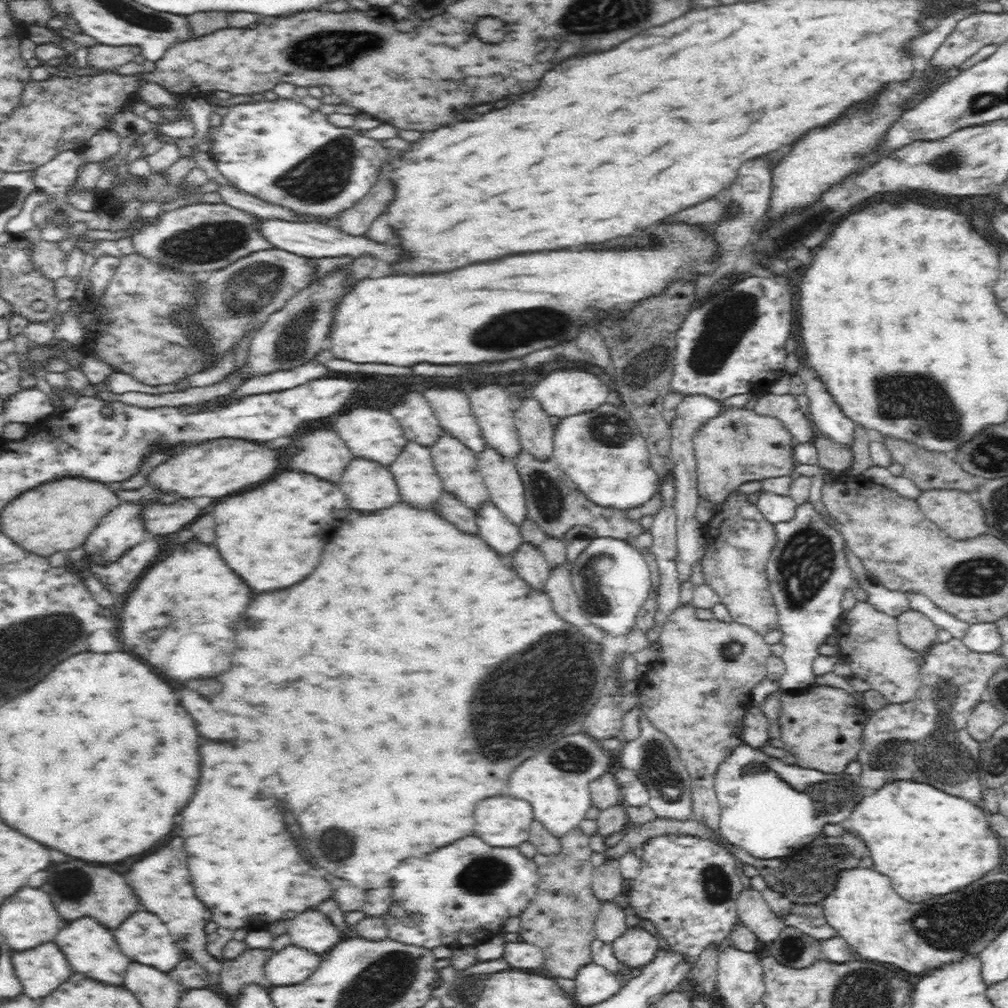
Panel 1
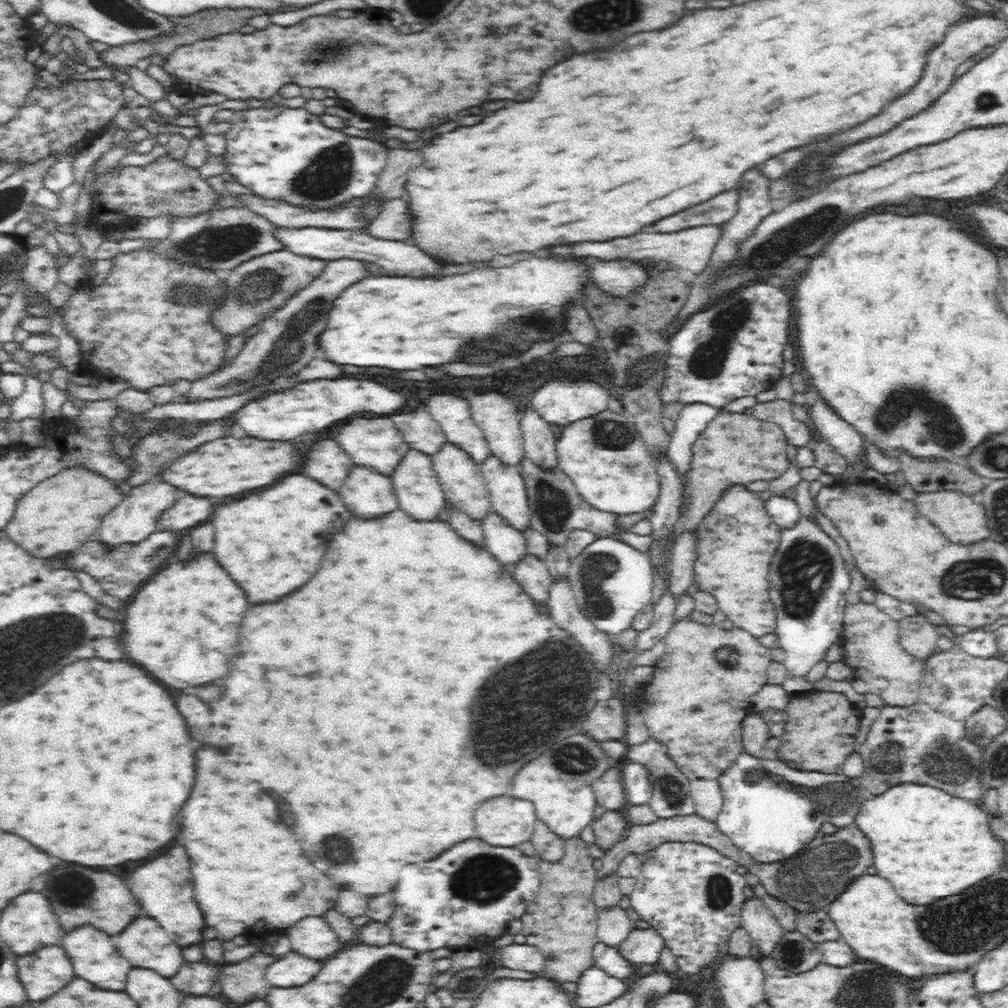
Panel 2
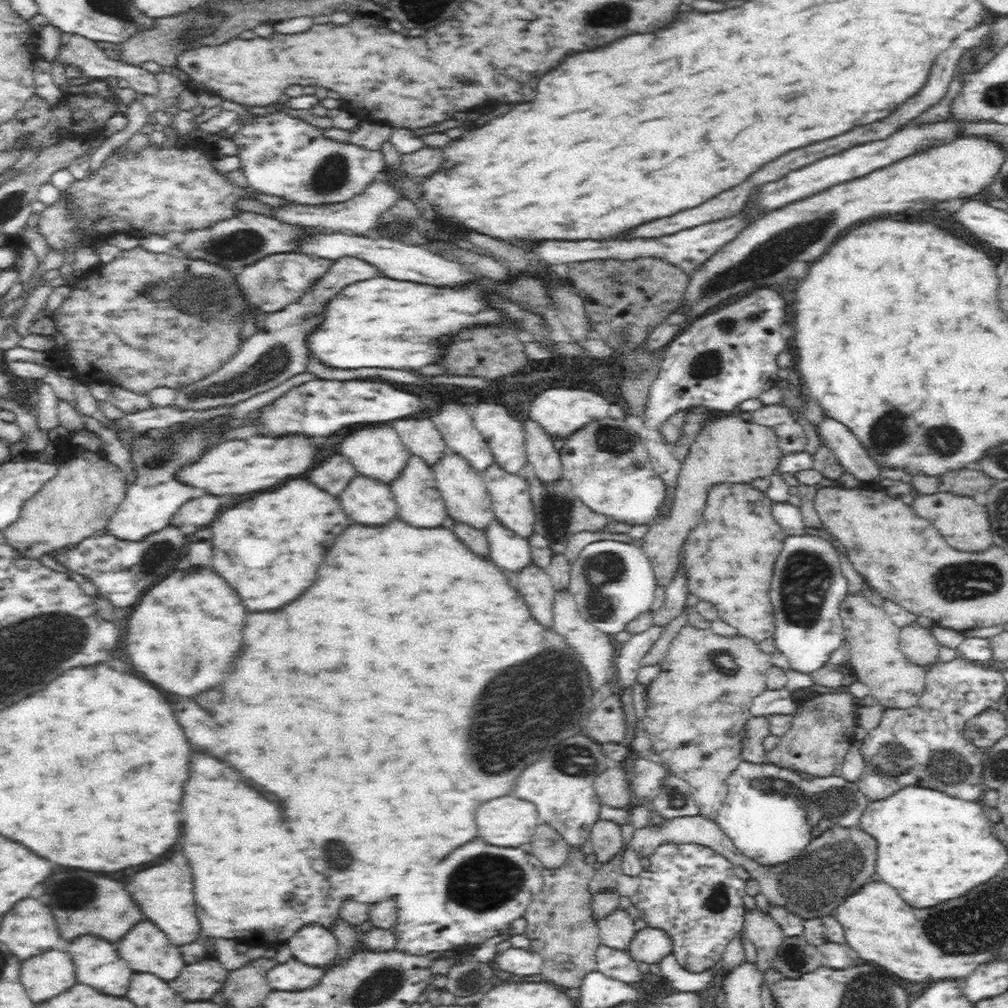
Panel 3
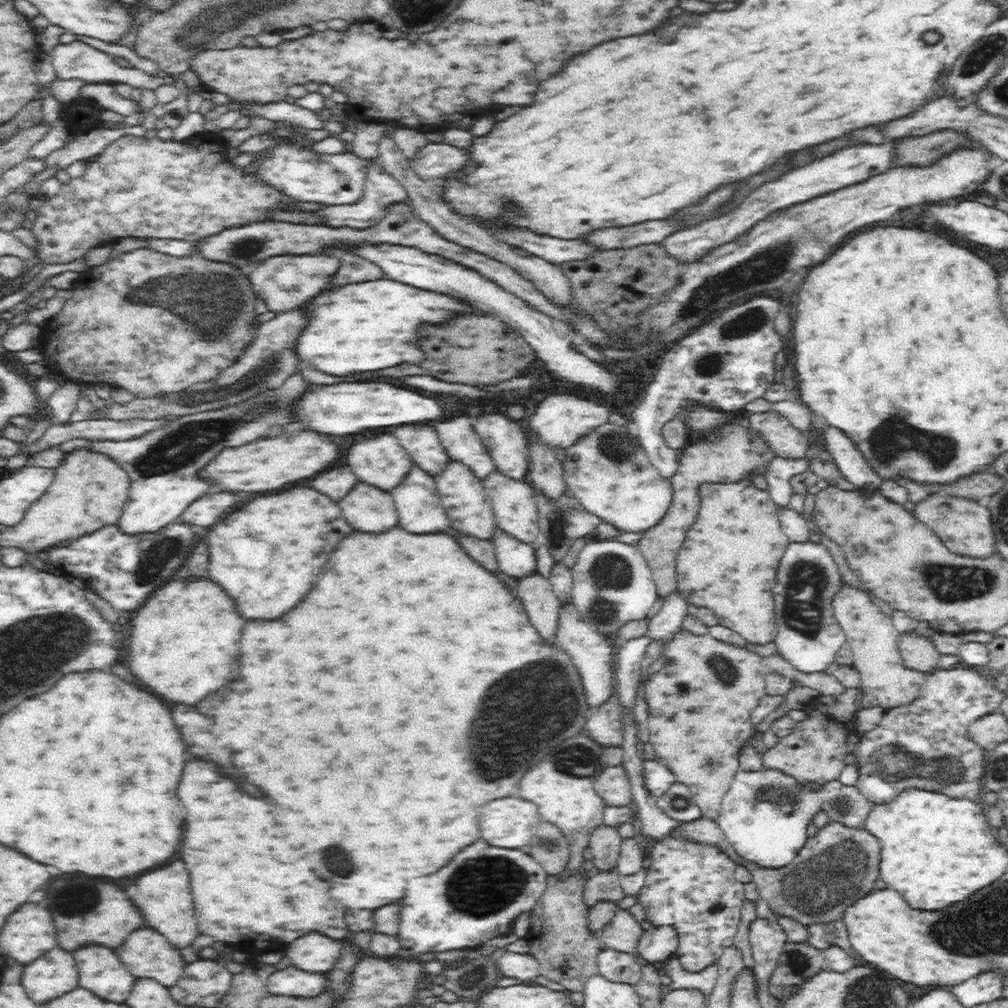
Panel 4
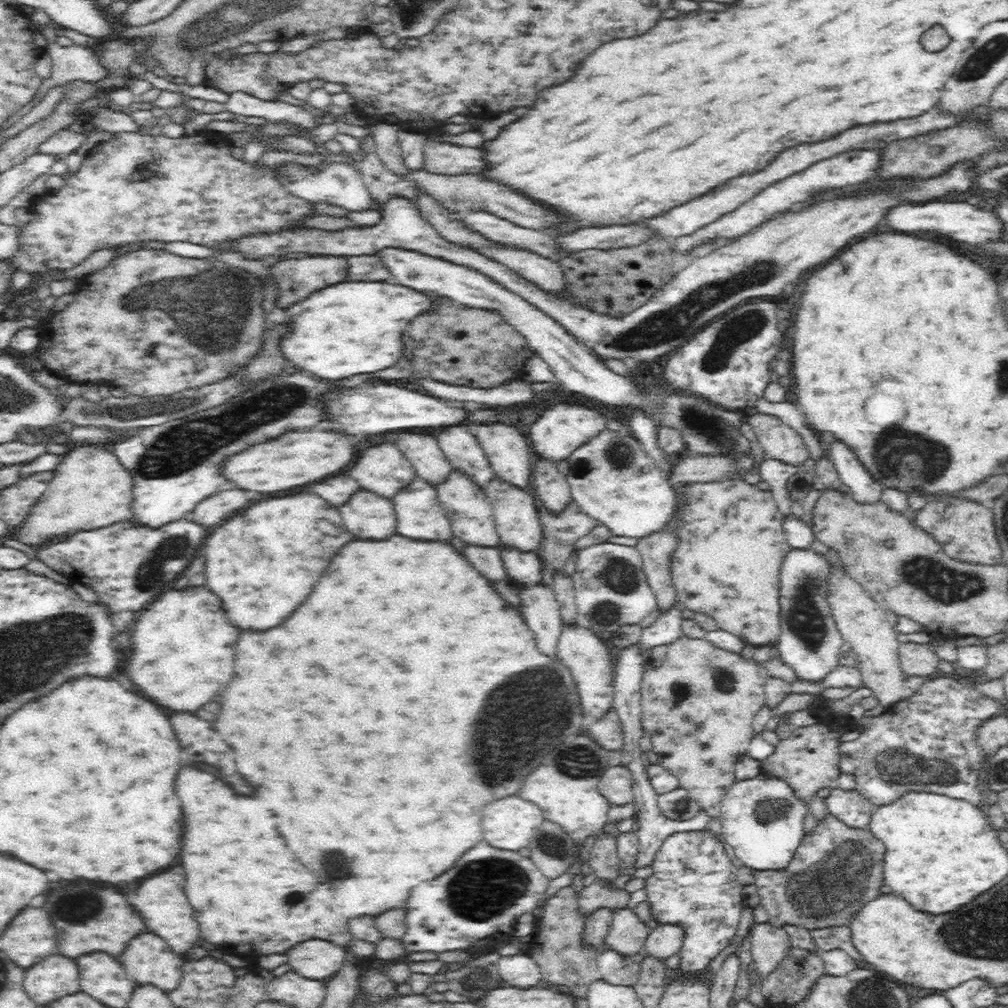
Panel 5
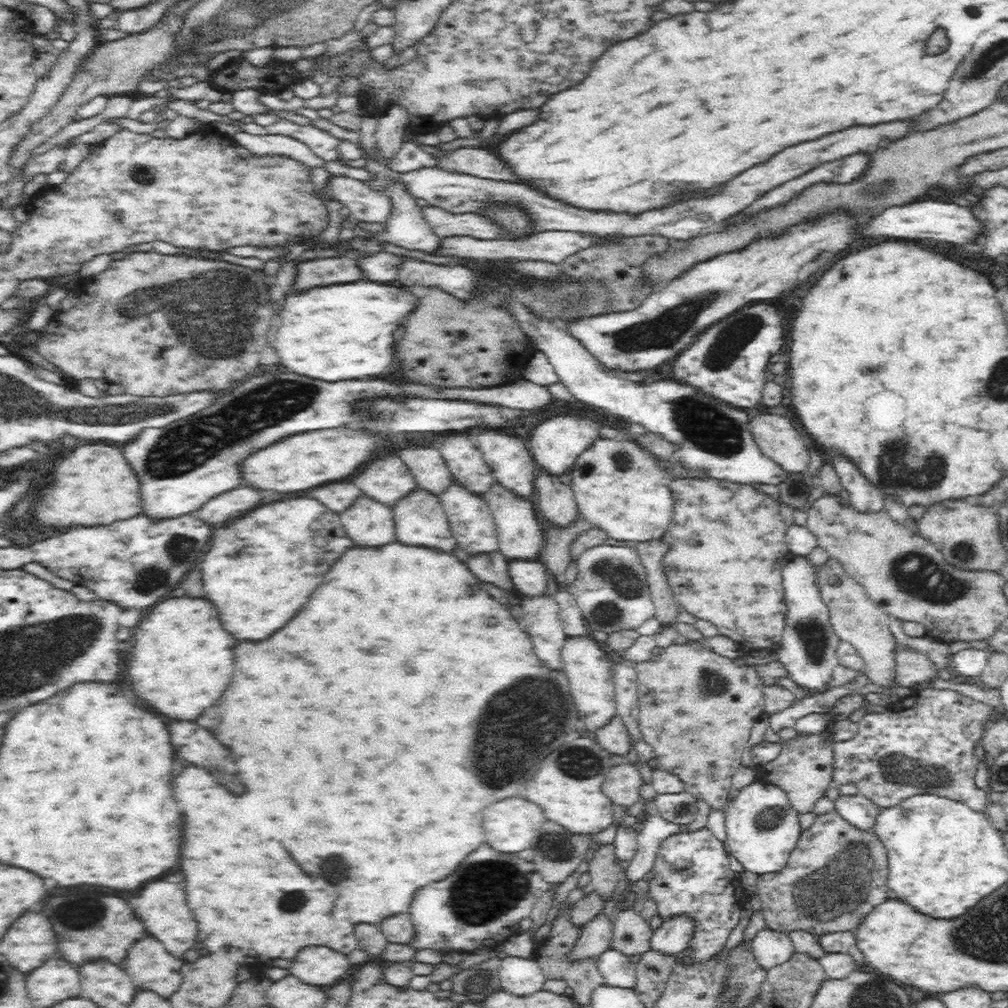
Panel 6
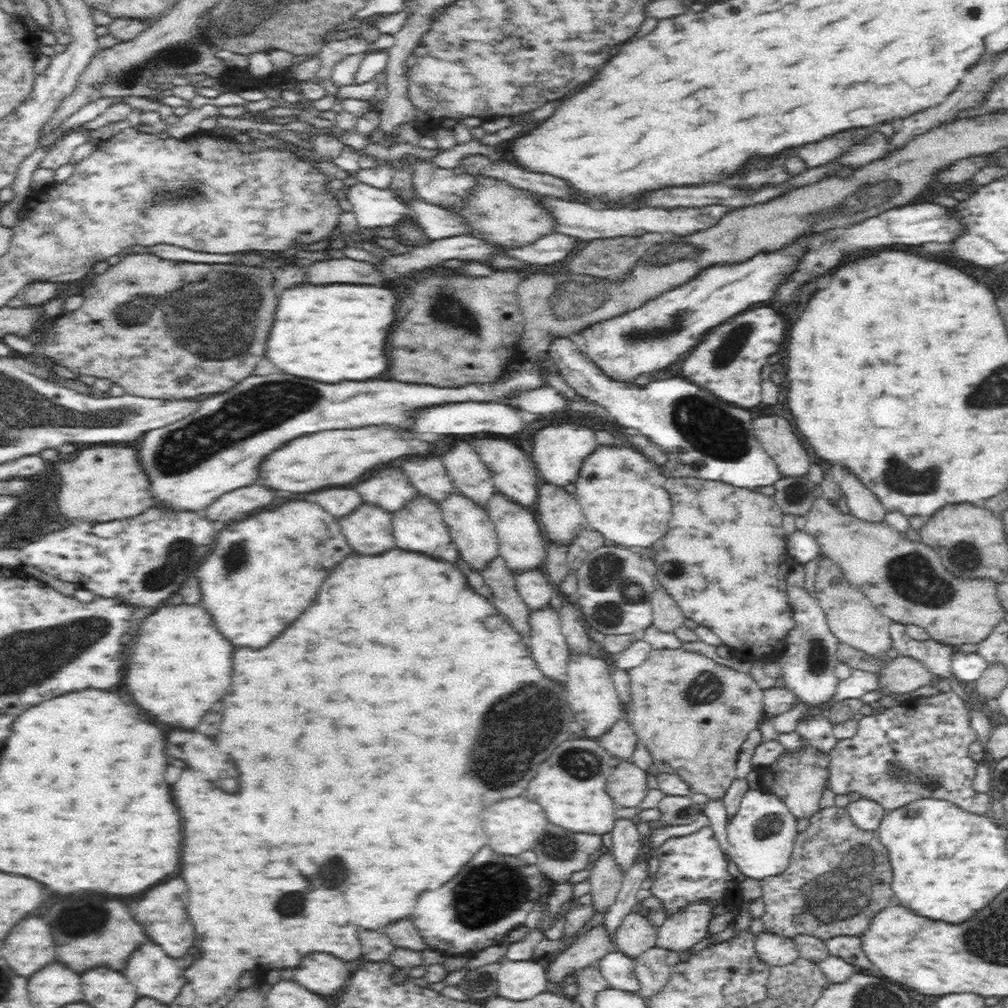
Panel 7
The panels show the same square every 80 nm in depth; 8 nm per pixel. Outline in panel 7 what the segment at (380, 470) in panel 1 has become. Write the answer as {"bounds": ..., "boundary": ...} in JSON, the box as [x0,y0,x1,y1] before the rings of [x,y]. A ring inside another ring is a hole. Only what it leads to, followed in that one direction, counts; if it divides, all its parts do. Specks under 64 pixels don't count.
{"bounds":[338,506,396,556],"boundary":[[[360,506],[338,521],[344,539],[360,556],[380,556],[396,547],[392,514],[381,508]]]}

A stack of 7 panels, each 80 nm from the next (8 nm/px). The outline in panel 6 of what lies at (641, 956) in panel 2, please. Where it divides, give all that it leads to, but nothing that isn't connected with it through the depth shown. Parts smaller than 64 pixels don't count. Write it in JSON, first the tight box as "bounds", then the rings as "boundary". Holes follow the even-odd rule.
{"bounds":[651,914,697,954],"boundary":[[[690,914],[663,919],[656,928],[651,941],[651,949],[676,954],[689,949],[695,937],[697,921]]]}

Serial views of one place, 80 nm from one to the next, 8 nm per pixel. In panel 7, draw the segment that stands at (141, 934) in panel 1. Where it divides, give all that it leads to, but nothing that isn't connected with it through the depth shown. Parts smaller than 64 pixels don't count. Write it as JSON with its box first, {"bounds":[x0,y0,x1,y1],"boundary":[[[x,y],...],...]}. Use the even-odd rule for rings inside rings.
{"bounds":[124,944,186,1004],"boundary":[[[143,944],[138,946],[128,958],[124,976],[134,986],[136,994],[142,998],[154,998],[160,1004],[172,1004],[186,984],[182,968],[176,960],[168,958],[160,946]]]}

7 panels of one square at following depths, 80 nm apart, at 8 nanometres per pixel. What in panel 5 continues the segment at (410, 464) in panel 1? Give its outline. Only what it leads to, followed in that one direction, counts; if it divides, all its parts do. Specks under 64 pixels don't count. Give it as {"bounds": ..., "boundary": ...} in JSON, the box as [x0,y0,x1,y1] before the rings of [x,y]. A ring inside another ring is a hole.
{"bounds":[392,478,452,543],"boundary":[[[414,478],[414,482],[410,486],[406,486],[404,490],[400,490],[395,498],[392,498],[397,527],[396,532],[404,539],[428,540],[436,543],[452,542],[452,529],[442,503],[438,500],[437,489],[429,484],[425,484],[423,480]]]}

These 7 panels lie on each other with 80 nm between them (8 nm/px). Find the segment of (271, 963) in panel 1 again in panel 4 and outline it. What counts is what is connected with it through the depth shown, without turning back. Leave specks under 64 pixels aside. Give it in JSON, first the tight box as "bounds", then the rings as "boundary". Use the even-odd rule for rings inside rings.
{"bounds":[266,966,326,998],"boundary":[[[288,966],[271,974],[266,981],[266,988],[272,996],[290,998],[318,998],[326,990],[326,976],[308,974]]]}

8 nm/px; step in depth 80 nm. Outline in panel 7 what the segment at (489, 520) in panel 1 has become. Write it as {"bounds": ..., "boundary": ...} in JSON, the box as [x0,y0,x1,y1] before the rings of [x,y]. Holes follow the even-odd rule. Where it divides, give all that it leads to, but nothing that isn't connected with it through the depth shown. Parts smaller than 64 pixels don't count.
{"bounds":[515,569,556,610],"boundary":[[[542,569],[516,574],[515,579],[517,592],[531,610],[548,608],[556,589]]]}

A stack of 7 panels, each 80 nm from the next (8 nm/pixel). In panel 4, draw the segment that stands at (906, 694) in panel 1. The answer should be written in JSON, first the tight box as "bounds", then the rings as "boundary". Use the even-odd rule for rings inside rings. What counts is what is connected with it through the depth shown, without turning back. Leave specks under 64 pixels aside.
{"bounds":[831,582,928,709],"boundary":[[[843,582],[831,605],[834,618],[850,643],[850,652],[854,657],[851,666],[858,670],[865,692],[874,696],[885,709],[912,702],[925,687],[928,675],[908,670],[903,665],[898,643],[902,634],[896,630],[892,618],[880,610],[878,603],[865,589]]]}

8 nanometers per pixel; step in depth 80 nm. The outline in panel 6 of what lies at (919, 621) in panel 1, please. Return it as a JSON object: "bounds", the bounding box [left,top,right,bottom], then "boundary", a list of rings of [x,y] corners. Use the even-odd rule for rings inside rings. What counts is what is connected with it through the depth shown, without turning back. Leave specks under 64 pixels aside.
{"bounds":[894,649,936,690],"boundary":[[[906,649],[895,652],[894,687],[915,690],[916,686],[928,683],[936,674],[935,666],[923,654]]]}

